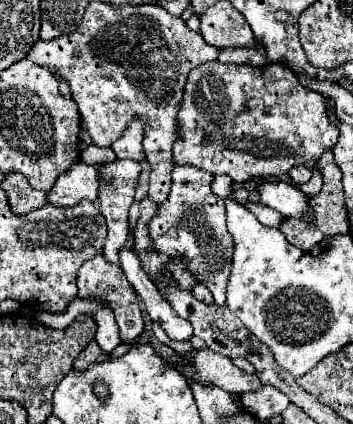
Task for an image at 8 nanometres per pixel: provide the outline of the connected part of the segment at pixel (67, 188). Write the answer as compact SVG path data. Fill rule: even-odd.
M83 160L71 166L71 170L63 172L51 192L47 194L49 202L53 206L75 206L83 198L95 200L99 190L99 178L97 168L91 164L85 164Z

